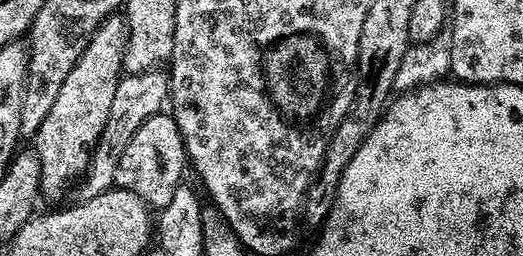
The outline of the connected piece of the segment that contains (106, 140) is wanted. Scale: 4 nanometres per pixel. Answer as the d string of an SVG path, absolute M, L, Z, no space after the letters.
M162 69L146 70L140 74L127 74L120 77L117 84L117 92L113 92L113 105L109 108L109 120L103 129L103 135L95 143L95 149L91 152L91 163L87 166L87 173L78 183L78 197L80 199L92 198L115 186L115 173L117 172L117 160L121 160L121 152L125 144L149 120L149 116L160 113L164 109L169 98L169 78Z

